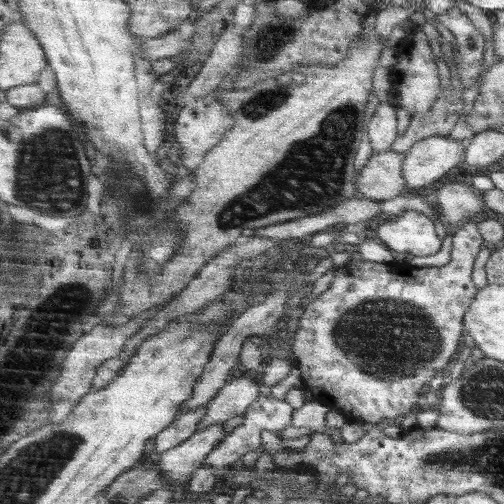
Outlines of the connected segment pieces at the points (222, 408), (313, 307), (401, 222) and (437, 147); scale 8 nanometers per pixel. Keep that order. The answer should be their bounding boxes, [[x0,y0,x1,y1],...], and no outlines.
[[198,372,261,431],[292,211,488,424],[372,210,443,257],[402,134,468,193]]

